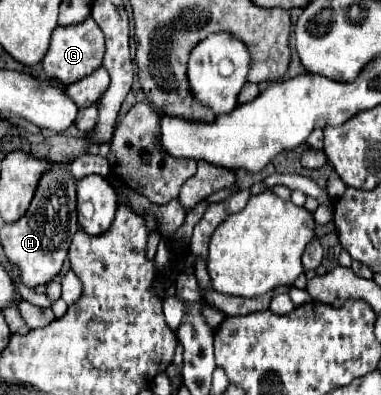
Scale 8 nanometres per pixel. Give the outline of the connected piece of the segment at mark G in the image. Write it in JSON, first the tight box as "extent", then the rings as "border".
{"extent":[43,16,105,84],"border":[[[89,16],[85,22],[75,26],[57,26],[51,36],[51,46],[43,58],[43,70],[47,76],[57,78],[61,84],[73,84],[81,80],[83,76],[97,70],[103,62],[105,54],[105,40],[99,26],[95,26],[95,20]]]}

